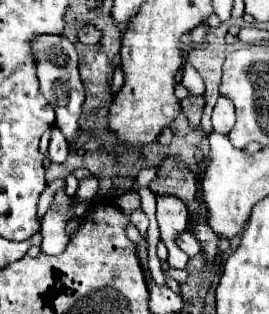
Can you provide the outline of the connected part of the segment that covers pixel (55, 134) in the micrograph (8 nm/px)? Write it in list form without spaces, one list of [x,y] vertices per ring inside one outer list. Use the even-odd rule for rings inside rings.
[[[58,128],[52,130],[52,138],[50,138],[50,148],[48,148],[48,158],[56,164],[62,164],[68,156],[68,144],[66,138],[62,136],[62,132]]]

